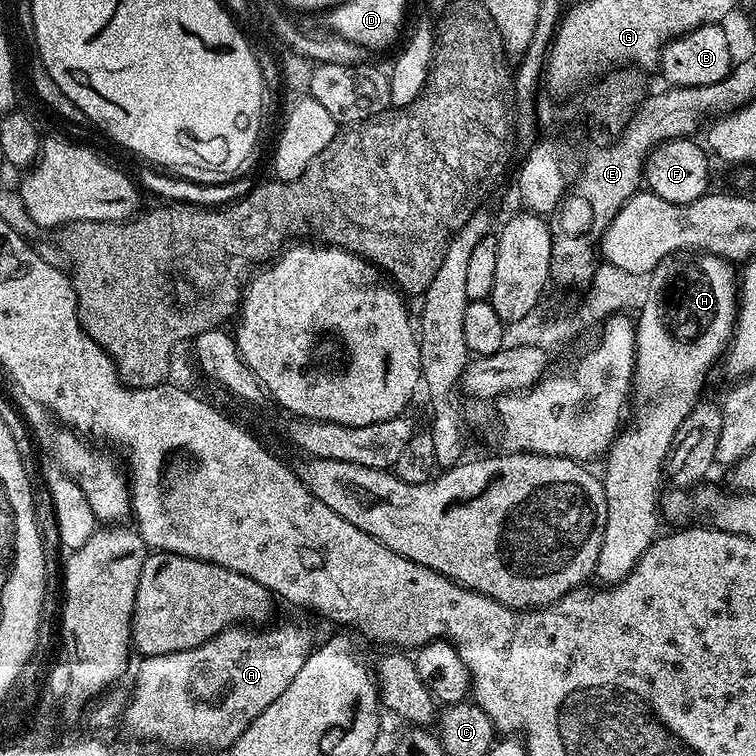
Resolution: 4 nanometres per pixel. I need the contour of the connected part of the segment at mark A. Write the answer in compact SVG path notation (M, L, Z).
M280 624L277 628L268 626L237 626L227 628L214 638L194 646L190 650L178 650L170 654L145 656L136 668L136 685L127 697L122 725L133 736L136 742L151 742L173 750L179 748L224 748L231 749L236 739L245 732L294 682L294 674L302 670L302 662L312 652L314 641L312 632L304 624Z

